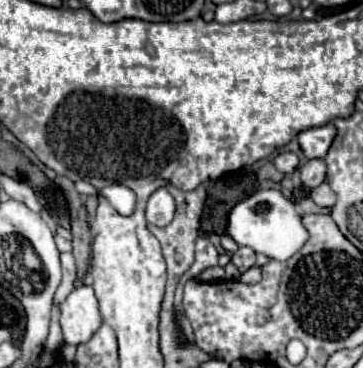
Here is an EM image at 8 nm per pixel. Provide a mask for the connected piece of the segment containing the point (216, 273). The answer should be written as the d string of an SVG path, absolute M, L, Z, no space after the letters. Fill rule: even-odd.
M220 266L208 268L206 272L200 274L200 280L204 280L204 282L220 282L220 280L224 280L224 268L220 268Z

